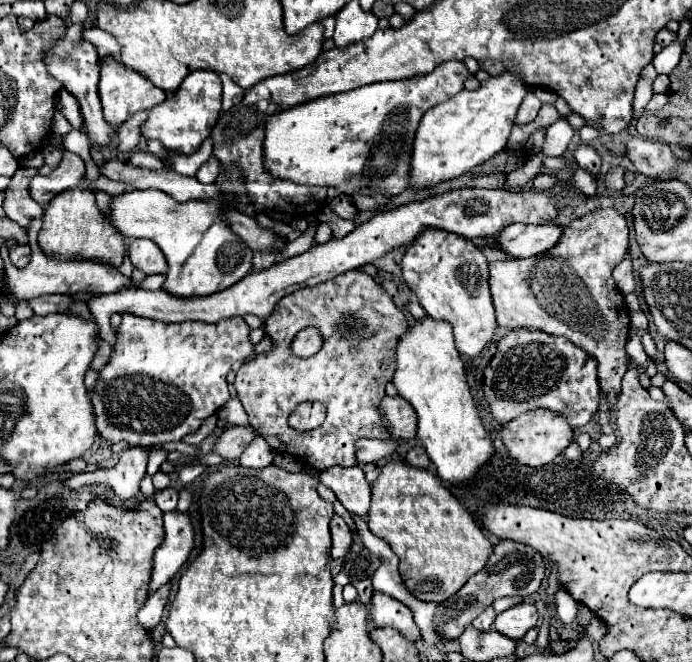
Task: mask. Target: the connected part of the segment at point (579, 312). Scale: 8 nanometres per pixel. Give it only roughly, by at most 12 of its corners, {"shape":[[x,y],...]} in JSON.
{"shape":[[617,209],[489,263],[497,325],[563,335],[617,403],[629,311]]}

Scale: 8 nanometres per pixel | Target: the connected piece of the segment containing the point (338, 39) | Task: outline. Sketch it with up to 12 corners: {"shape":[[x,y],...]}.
{"shape":[[357,1],[337,11],[333,41],[353,45],[377,31],[377,17]]}

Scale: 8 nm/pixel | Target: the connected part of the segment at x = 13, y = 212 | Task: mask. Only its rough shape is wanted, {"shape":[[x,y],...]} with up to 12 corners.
{"shape":[[21,167],[5,189],[5,213],[23,229],[43,215],[29,195],[37,169]]}

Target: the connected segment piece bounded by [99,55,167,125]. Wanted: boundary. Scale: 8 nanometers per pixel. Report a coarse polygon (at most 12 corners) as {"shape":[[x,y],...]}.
{"shape":[[111,55],[101,61],[105,121],[121,125],[165,91]]}

